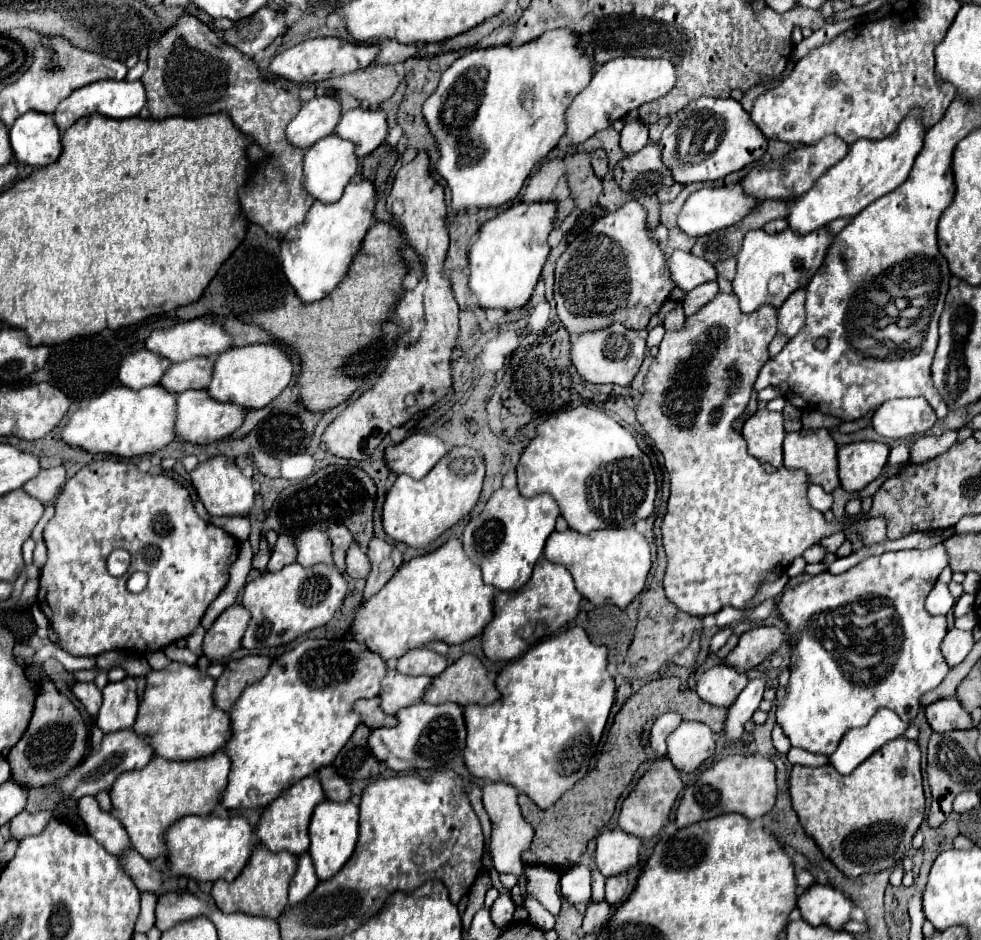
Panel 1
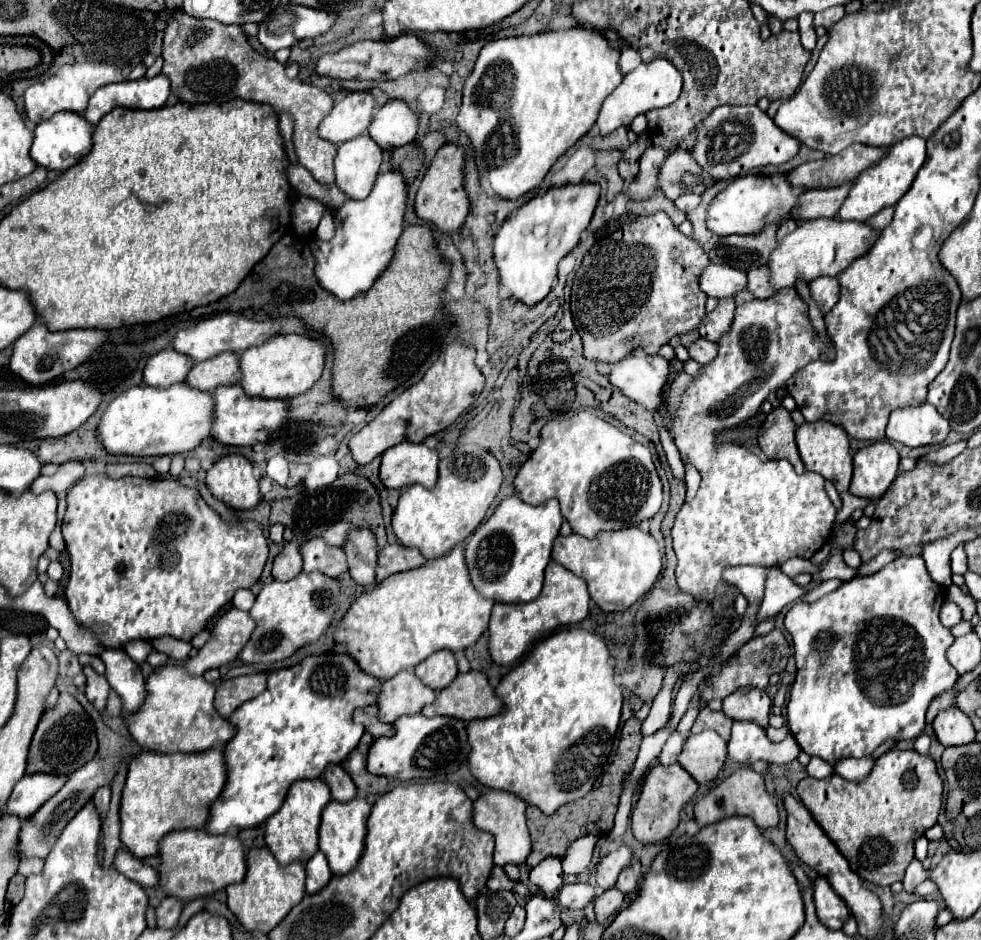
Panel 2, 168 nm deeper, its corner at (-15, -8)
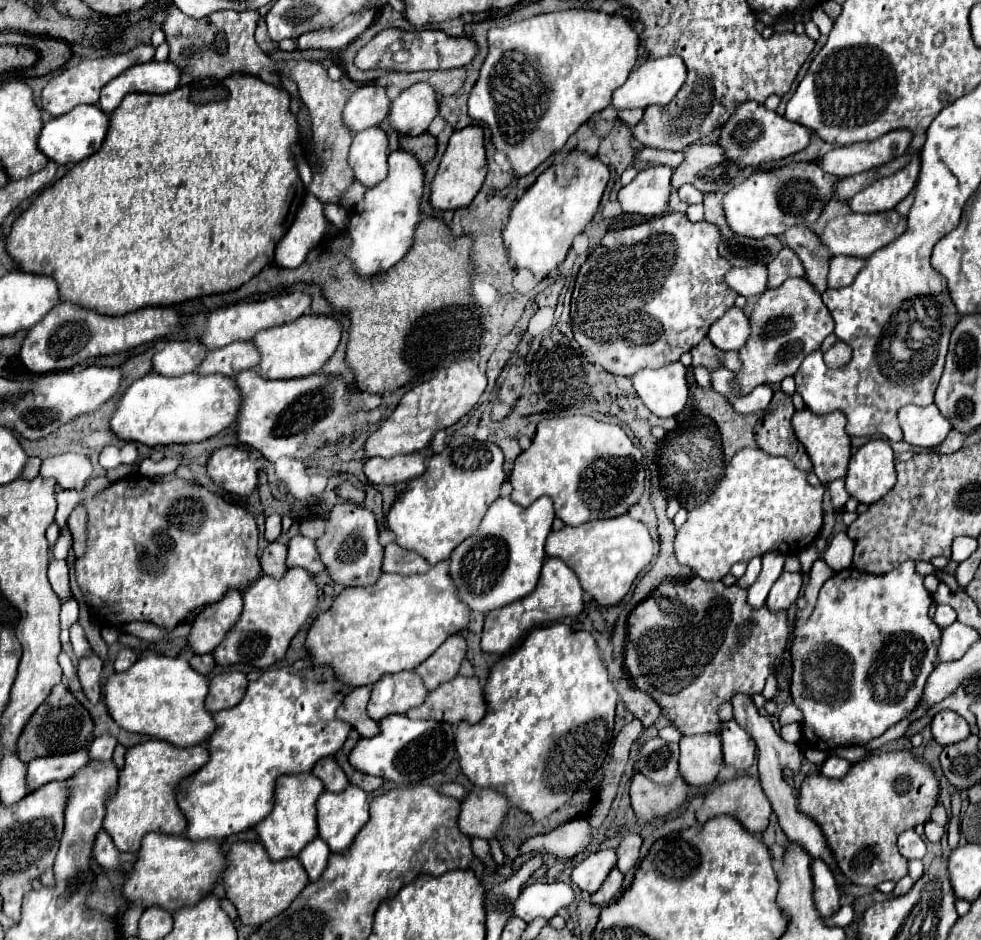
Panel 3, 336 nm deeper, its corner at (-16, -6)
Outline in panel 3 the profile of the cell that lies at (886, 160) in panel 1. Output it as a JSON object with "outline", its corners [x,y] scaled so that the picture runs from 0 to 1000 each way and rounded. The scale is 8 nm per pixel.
{"outline":[[[934,166],[917,183],[903,187],[899,191],[893,191],[885,200],[877,202],[866,213],[869,226],[889,228],[889,226],[909,223],[917,213],[922,213],[928,206],[928,202],[932,200],[934,191],[936,191],[936,183],[938,183],[938,168]]]}

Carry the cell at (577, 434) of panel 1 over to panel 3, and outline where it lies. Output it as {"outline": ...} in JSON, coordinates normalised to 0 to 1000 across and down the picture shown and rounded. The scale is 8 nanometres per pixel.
{"outline":[[[595,440],[555,445],[548,449],[540,477],[524,489],[520,530],[538,540],[550,528],[561,528],[567,549],[579,560],[591,560],[599,553],[638,547],[656,523],[656,506],[654,481],[630,451],[618,451]]]}

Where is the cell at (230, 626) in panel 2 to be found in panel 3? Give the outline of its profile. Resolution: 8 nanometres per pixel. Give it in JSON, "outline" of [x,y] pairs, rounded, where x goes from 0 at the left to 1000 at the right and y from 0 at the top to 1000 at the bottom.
{"outline":[[[232,628],[224,640],[210,645],[196,662],[192,674],[192,687],[198,696],[216,694],[236,668],[236,664],[247,653],[247,632],[243,628]]]}

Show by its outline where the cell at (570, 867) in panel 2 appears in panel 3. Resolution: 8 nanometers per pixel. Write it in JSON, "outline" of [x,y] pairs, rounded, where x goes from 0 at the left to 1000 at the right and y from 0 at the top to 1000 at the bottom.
{"outline":[[[587,870],[571,877],[559,887],[542,889],[530,898],[530,909],[561,909],[567,915],[581,915],[593,904],[597,904],[603,896],[601,877],[595,870]]]}

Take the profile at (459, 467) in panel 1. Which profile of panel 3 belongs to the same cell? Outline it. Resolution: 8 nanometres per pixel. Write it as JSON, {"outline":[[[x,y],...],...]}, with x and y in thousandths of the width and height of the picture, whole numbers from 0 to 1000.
{"outline":[[[463,464],[449,483],[442,483],[436,489],[432,504],[428,509],[420,509],[416,513],[414,521],[406,527],[400,536],[393,553],[396,553],[396,562],[404,570],[406,581],[426,587],[440,602],[451,596],[457,596],[457,591],[465,583],[465,579],[469,579],[471,574],[475,574],[477,570],[481,570],[485,566],[495,543],[510,528],[510,519],[516,511],[512,494],[514,494],[514,483],[506,470],[499,470],[499,468],[487,470],[479,464]]]}

